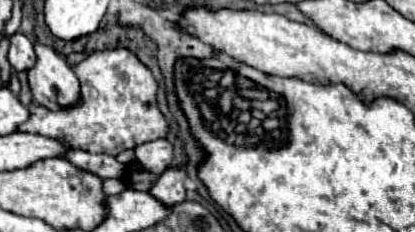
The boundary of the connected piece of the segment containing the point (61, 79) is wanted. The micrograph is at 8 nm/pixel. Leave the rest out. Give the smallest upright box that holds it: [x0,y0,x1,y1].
[27,42,79,110]

